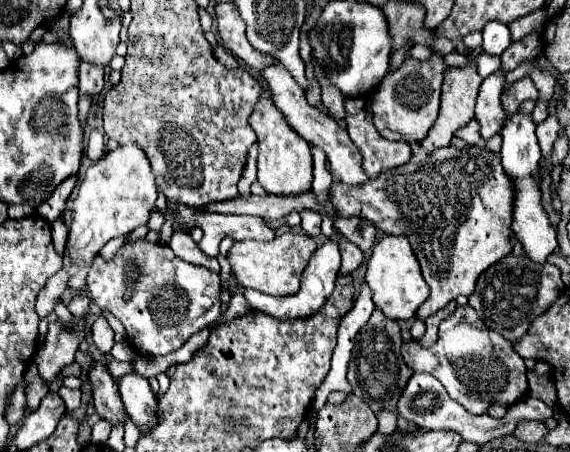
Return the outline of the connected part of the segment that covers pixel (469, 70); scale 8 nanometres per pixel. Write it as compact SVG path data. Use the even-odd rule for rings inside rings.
M471 60L467 66L463 68L447 68L443 72L443 94L441 94L441 112L439 118L435 122L435 126L429 130L427 138L421 142L421 146L425 148L425 152L433 152L441 146L449 146L451 138L455 134L455 130L467 126L473 116L475 116L475 102L477 102L477 94L479 94L479 86L481 86L483 78L477 72L477 64L475 60Z

